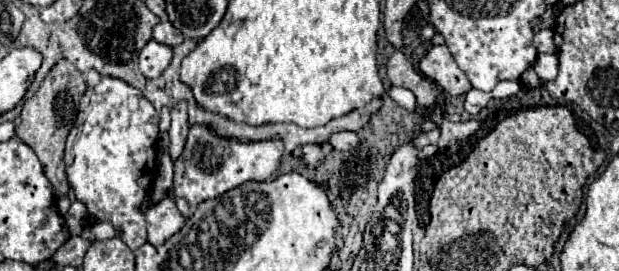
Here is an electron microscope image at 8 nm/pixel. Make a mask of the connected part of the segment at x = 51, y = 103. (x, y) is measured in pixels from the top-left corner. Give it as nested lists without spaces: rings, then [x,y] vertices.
[[[60,60],[48,72],[48,76],[44,78],[38,92],[24,102],[20,122],[16,126],[16,138],[20,142],[26,142],[36,152],[36,156],[44,168],[44,174],[54,188],[56,198],[68,196],[68,190],[70,190],[70,184],[68,184],[66,172],[64,172],[62,156],[64,156],[64,144],[66,144],[70,126],[74,126],[74,122],[76,122],[78,102],[80,102],[84,92],[86,92],[86,82],[84,82],[82,74],[70,62]]]

